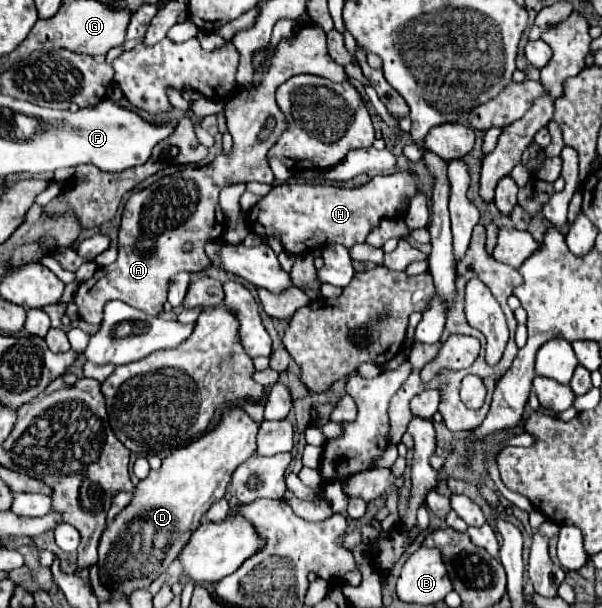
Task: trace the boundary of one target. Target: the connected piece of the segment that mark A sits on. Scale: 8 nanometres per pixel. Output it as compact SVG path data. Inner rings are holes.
M310 23L300 25L294 39L282 41L274 53L270 67L260 81L258 87L250 87L240 91L234 99L224 105L224 115L230 133L234 137L234 145L230 153L218 153L216 159L204 167L182 169L174 175L162 177L150 187L134 193L124 207L122 223L118 231L118 259L112 265L100 267L94 277L80 283L74 303L78 305L78 315L86 323L102 321L102 307L110 299L120 299L134 309L144 311L146 315L160 315L164 311L166 293L170 287L170 279L180 271L206 271L210 269L210 259L204 253L204 245L212 239L222 237L226 231L226 219L218 205L218 193L234 183L272 183L274 173L266 165L266 153L270 145L282 135L288 127L284 113L274 101L274 91L286 79L298 73L312 73L318 77L326 77L334 83L344 83L346 73L344 67L332 61L326 49L326 33L322 27ZM268 117L276 119L274 133L266 141L258 141L258 133ZM190 243L192 249L186 251L184 245Z

